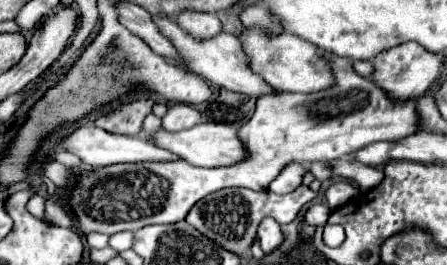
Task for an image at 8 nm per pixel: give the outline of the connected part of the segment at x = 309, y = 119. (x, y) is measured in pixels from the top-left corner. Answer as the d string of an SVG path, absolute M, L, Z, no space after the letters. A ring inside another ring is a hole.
M320 53L326 61L332 65L334 83L318 93L270 93L260 95L256 99L256 111L248 123L244 123L238 131L238 137L246 149L246 157L234 165L226 167L214 167L214 169L200 169L194 165L188 165L182 159L176 161L144 161L144 163L120 163L120 165L108 165L98 167L92 171L82 169L74 175L70 189L68 189L68 213L76 221L76 227L82 235L90 233L106 233L114 235L118 231L138 231L148 225L164 225L164 223L176 223L186 217L190 207L200 201L202 197L220 191L224 187L248 187L252 191L266 191L270 181L282 171L284 165L298 161L302 165L310 165L314 161L332 161L344 155L350 155L370 143L376 141L398 141L402 137L408 137L416 133L418 129L418 115L414 111L414 103L392 103L382 89L378 89L368 79L356 75L352 71L352 61L338 57L334 53Z

